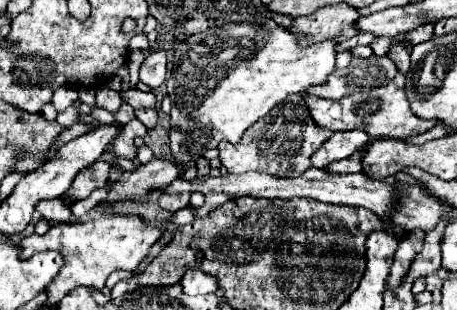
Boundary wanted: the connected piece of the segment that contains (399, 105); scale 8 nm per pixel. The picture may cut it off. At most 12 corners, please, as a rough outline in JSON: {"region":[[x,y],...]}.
{"region":[[405,76],[371,92],[323,100],[305,96],[329,130],[365,128],[403,140],[437,120],[411,112]]}

